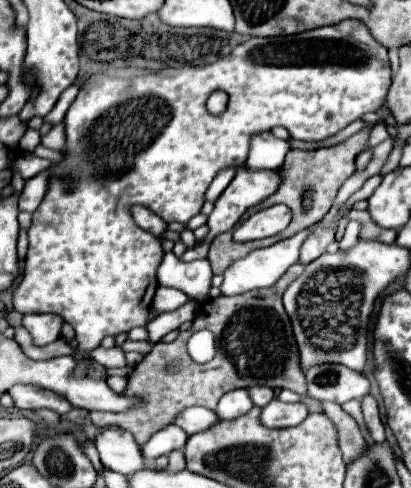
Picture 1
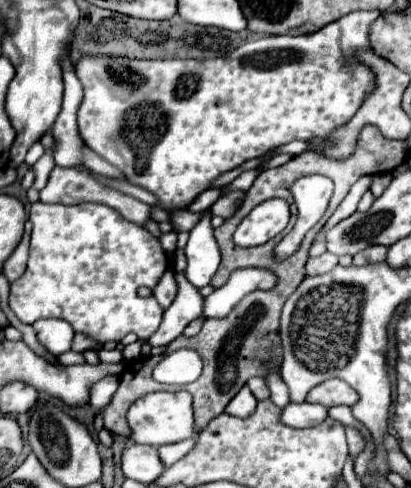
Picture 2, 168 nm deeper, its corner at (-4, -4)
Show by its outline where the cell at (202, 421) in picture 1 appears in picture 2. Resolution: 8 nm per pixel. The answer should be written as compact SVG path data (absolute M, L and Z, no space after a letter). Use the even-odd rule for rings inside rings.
M155 392L139 398L127 412L131 428L131 440L149 446L173 444L195 436L195 416L191 408L191 396L187 392Z

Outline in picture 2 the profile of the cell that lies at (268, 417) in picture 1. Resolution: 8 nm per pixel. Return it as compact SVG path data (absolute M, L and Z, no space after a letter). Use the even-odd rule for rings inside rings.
M287 404L281 410L281 422L291 426L291 428L309 428L313 424L319 424L321 420L327 418L327 408L321 404Z

